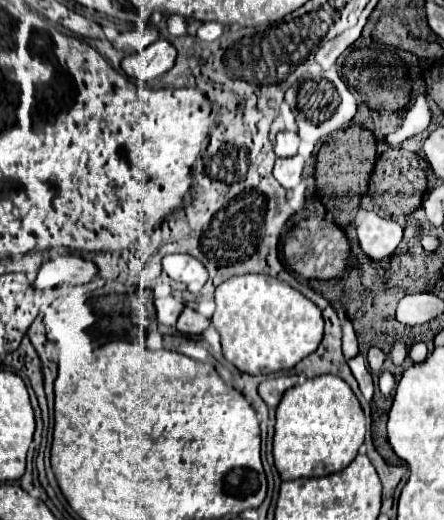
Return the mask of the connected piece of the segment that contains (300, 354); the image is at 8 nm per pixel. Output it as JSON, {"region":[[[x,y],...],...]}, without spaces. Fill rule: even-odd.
{"region":[[[237,275],[227,279],[215,289],[217,309],[213,313],[213,325],[221,335],[223,355],[233,363],[241,373],[249,375],[269,375],[275,371],[287,371],[295,367],[301,359],[311,355],[323,339],[323,317],[321,309],[305,295],[297,293],[291,285],[277,281],[271,275]]]}

